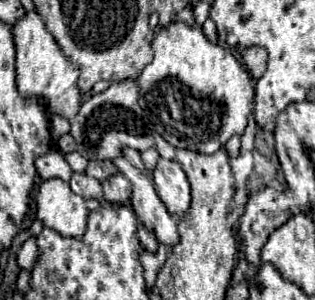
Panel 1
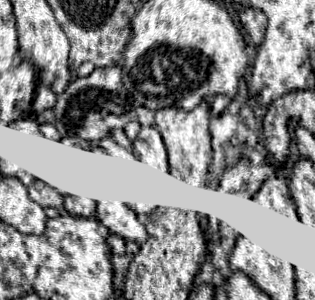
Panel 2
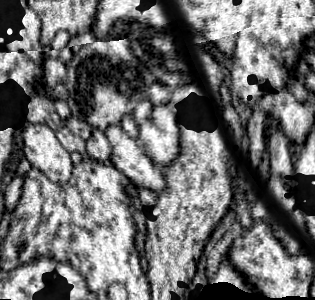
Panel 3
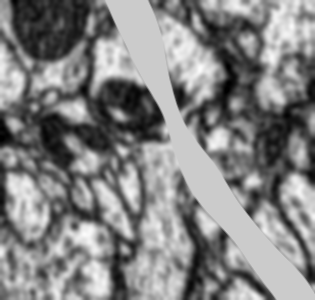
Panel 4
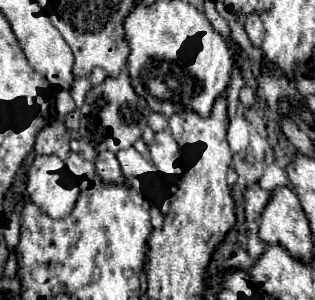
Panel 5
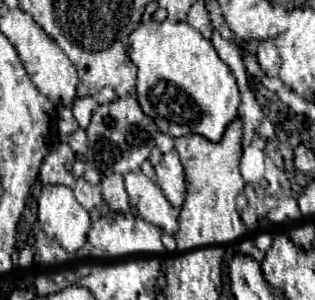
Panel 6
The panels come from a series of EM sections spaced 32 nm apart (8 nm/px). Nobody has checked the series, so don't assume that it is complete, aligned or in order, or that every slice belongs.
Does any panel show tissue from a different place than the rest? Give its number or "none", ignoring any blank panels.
none

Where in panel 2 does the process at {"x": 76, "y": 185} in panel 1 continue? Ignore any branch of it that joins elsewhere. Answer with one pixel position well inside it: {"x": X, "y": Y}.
{"x": 46, "y": 198}

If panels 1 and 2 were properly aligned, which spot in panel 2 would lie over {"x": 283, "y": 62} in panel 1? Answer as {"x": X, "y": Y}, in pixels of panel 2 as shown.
{"x": 284, "y": 33}

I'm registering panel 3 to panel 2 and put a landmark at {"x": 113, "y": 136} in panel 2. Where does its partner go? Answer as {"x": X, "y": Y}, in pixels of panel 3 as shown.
{"x": 119, "y": 121}

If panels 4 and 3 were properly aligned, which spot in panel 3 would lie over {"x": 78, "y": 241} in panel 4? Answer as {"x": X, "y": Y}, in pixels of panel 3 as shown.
{"x": 97, "y": 183}

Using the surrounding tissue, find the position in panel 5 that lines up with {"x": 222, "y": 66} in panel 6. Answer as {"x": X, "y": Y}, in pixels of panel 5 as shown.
{"x": 215, "y": 38}

